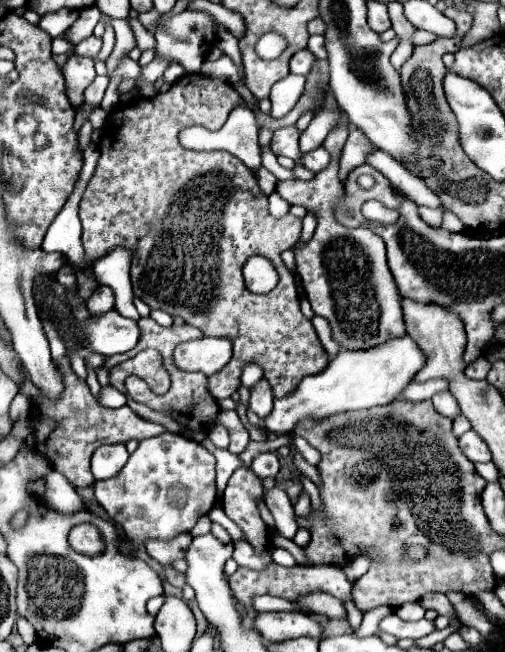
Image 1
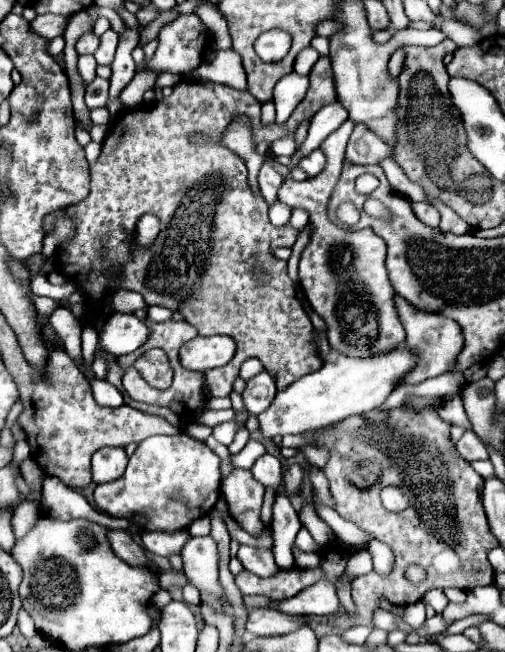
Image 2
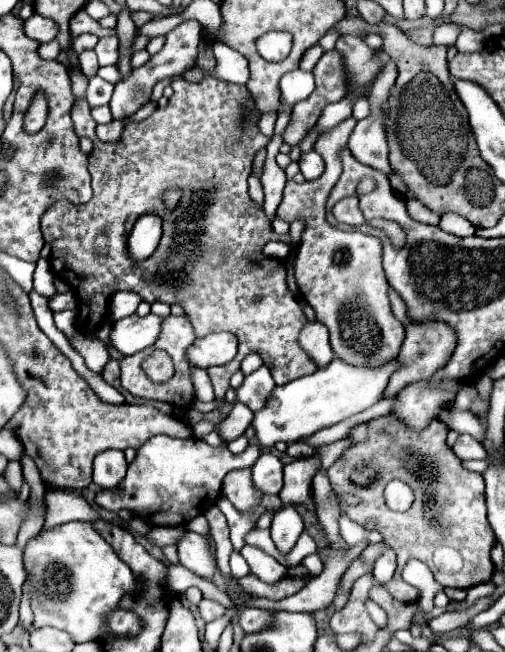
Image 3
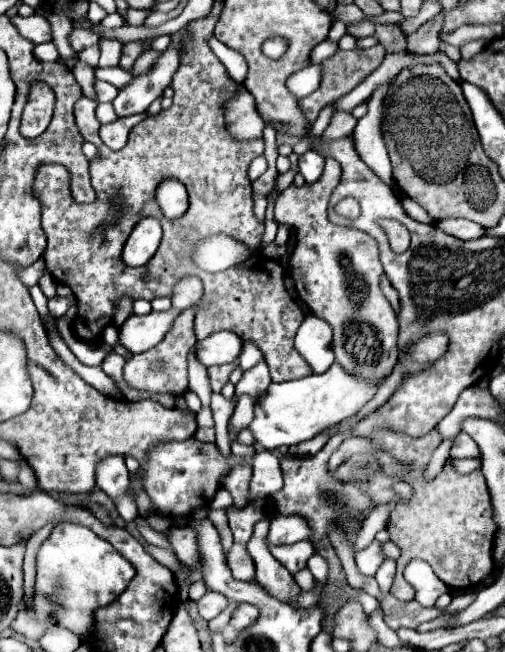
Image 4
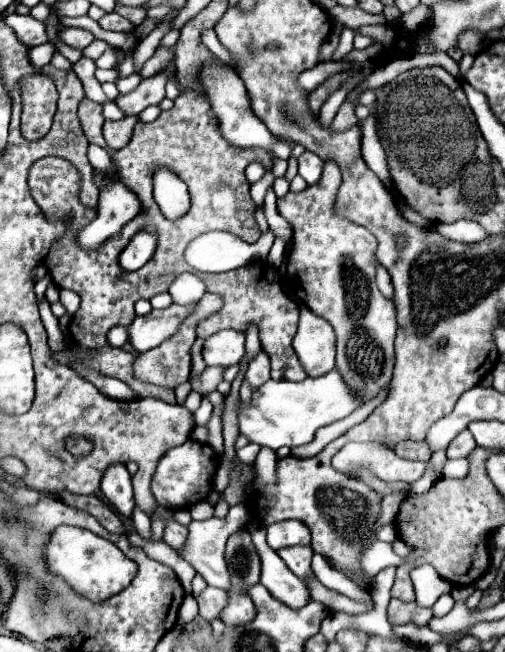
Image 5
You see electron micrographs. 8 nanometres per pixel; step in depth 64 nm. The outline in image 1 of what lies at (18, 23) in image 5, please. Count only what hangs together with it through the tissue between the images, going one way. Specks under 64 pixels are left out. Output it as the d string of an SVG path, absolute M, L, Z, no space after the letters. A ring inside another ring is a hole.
M64 8L64 10L52 12L52 14L44 14L38 26L44 32L48 32L52 38L56 38L56 36L62 36L78 20L78 16L80 16L80 10Z

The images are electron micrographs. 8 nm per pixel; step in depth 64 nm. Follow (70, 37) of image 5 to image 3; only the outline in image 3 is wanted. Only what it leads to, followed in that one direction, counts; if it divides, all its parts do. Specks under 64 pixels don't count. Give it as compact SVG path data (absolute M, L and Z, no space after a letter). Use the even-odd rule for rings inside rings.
M80 34L78 38L74 38L74 50L78 54L82 54L84 50L94 50L96 44L98 44L98 36L96 34Z

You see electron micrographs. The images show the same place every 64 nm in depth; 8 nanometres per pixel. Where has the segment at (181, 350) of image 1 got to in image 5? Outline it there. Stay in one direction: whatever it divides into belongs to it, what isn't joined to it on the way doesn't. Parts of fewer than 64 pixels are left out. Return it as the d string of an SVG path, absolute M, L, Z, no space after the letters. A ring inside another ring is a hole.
M222 330L206 338L202 356L208 366L232 366L238 364L244 354L244 334L236 330Z

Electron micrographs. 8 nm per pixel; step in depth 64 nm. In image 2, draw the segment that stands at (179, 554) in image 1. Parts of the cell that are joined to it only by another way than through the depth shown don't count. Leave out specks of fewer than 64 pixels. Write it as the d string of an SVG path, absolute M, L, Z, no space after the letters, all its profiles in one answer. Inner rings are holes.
M180 530L180 532L174 532L172 536L168 534L156 534L156 532L144 532L142 534L142 542L146 546L146 550L150 554L158 554L158 556L172 556L172 554L180 554L184 544L188 542L190 534L188 530Z

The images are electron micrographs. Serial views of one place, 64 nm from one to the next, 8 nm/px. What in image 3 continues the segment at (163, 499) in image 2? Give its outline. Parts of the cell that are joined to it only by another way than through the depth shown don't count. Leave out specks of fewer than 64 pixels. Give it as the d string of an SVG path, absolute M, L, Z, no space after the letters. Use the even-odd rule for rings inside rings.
M152 436L138 448L126 478L116 488L100 490L96 504L110 512L130 510L150 526L182 526L216 502L222 478L230 470L252 468L260 454L262 448L254 442L242 454L232 454L228 448L212 448L198 438Z

